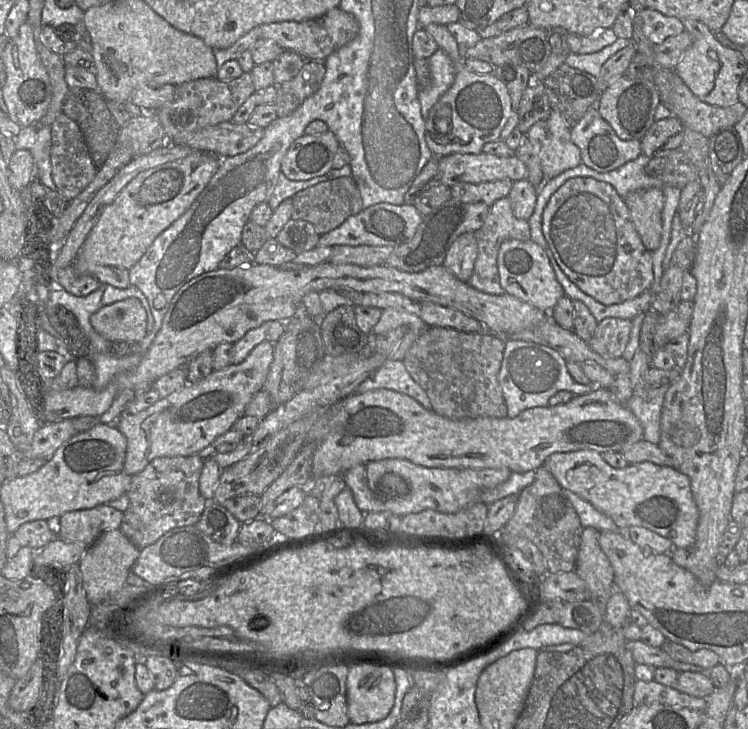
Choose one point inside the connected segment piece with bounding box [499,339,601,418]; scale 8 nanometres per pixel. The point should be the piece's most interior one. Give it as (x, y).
(530, 374)

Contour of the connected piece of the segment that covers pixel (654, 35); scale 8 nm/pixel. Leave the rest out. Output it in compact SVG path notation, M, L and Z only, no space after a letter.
M644 8L642 10L642 30L654 45L659 45L666 38L682 33L685 27L681 19L666 16L651 8Z

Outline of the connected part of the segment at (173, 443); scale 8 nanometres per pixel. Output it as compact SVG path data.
M263 341L255 346L240 364L232 364L224 369L213 371L196 383L187 383L183 388L160 399L147 409L137 413L124 413L116 423L127 439L124 471L130 476L141 472L152 460L159 457L191 456L209 446L218 436L230 430L244 415L253 395L262 390L274 358L275 343Z

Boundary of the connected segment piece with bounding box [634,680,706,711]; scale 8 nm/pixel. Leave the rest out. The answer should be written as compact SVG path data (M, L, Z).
M655 680L636 681L634 702L636 705L659 703L663 705L687 707L698 711L704 711L706 707L704 698L690 696L675 688L662 685Z

